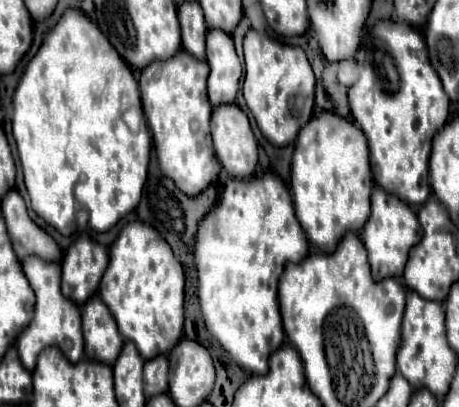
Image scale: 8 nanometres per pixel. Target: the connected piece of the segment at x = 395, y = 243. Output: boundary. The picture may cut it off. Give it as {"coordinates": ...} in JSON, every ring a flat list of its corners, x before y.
{"coordinates":[[378,185,372,191,370,207,372,207,372,211,370,211,370,217,368,217,366,225,360,231,360,239,364,241,364,245,368,249,368,261,372,265,374,279,400,277,402,271,404,271,410,247,414,247,418,243,418,239,422,237,416,213,408,203,404,203,396,195,386,193]]}

